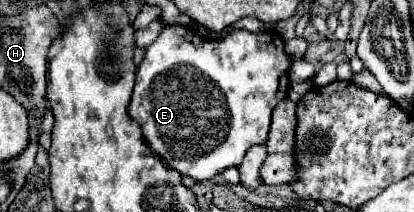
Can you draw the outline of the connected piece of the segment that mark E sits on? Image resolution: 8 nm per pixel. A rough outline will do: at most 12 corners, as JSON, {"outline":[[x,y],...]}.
{"outline":[[166,25],[128,115],[196,181],[266,143],[292,61],[274,31]]}

